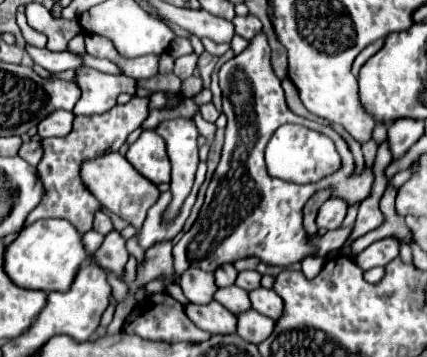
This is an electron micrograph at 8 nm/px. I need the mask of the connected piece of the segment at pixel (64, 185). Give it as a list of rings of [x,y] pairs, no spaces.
[[[134,95],[126,105],[116,105],[102,115],[76,117],[74,127],[66,137],[52,137],[42,141],[44,157],[38,165],[38,177],[44,185],[44,197],[40,205],[26,217],[24,227],[28,227],[38,219],[58,217],[58,219],[68,219],[78,229],[80,235],[90,231],[94,225],[94,215],[104,207],[94,199],[94,195],[90,195],[88,187],[82,185],[80,167],[84,161],[102,157],[110,151],[120,151],[120,147],[126,143],[128,133],[142,127],[144,119],[148,117],[148,103],[150,103],[150,97]]]

